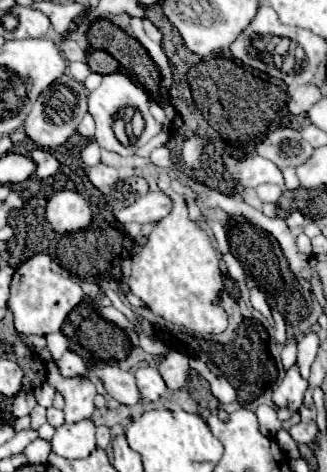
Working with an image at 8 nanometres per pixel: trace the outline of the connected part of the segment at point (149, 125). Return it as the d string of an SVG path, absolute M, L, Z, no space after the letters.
M117 71L117 73L111 73L111 75L103 75L103 83L101 83L95 91L89 93L89 113L93 115L93 119L95 119L95 123L97 123L95 141L97 141L103 149L115 151L115 153L123 155L123 145L117 141L117 137L115 137L115 133L113 133L113 121L115 121L117 111L123 109L123 107L129 107L129 105L135 107L135 109L139 109L141 115L143 115L143 119L145 119L145 131L143 131L143 135L141 135L141 145L145 145L151 137L155 137L157 133L161 133L161 125L159 125L159 123L151 117L151 113L149 113L149 95L145 93L145 89L139 87L139 85L135 85L133 79L129 79L125 73L119 73L119 71Z

